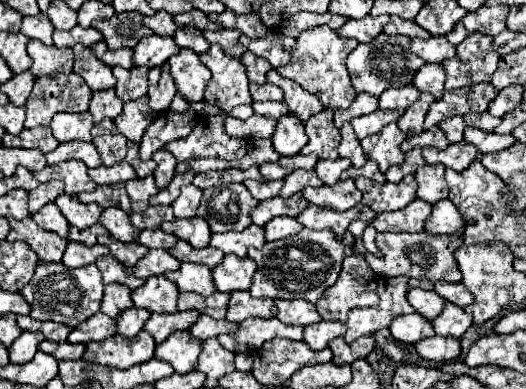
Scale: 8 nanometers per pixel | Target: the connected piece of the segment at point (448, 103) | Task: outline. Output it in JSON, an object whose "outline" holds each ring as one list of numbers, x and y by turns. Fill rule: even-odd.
{"outline":[[490,82,444,92,444,96,430,106,424,120,424,128,432,128,450,116,458,116,458,114,462,116,468,112,486,112,494,98,496,98,496,90]]}

